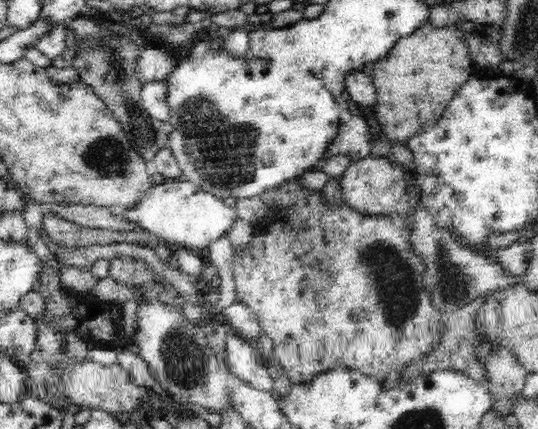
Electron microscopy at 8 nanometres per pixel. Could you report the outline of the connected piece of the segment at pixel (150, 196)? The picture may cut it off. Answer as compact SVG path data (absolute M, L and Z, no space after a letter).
M179 178L156 184L136 206L124 208L120 213L124 219L138 223L154 236L196 252L206 251L208 244L216 242L224 232L228 233L238 217L236 209L226 205L224 200L204 192L197 184Z

